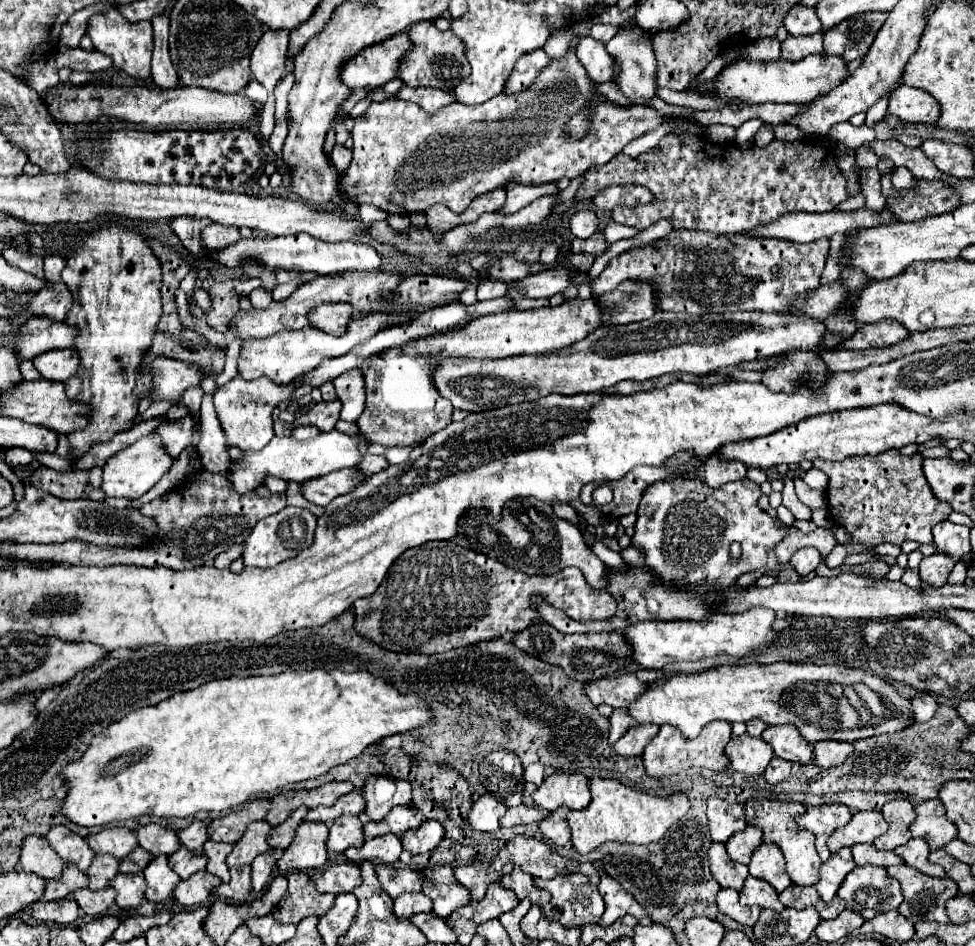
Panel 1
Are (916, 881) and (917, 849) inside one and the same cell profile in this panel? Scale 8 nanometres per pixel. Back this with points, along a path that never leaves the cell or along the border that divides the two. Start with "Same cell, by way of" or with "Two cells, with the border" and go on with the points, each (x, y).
Two cells, with the border (905, 863), (912, 866), (912, 868), (918, 870), (918, 872), (922, 872), (922, 874), (927, 874), (928, 876), (938, 878), (947, 877)

